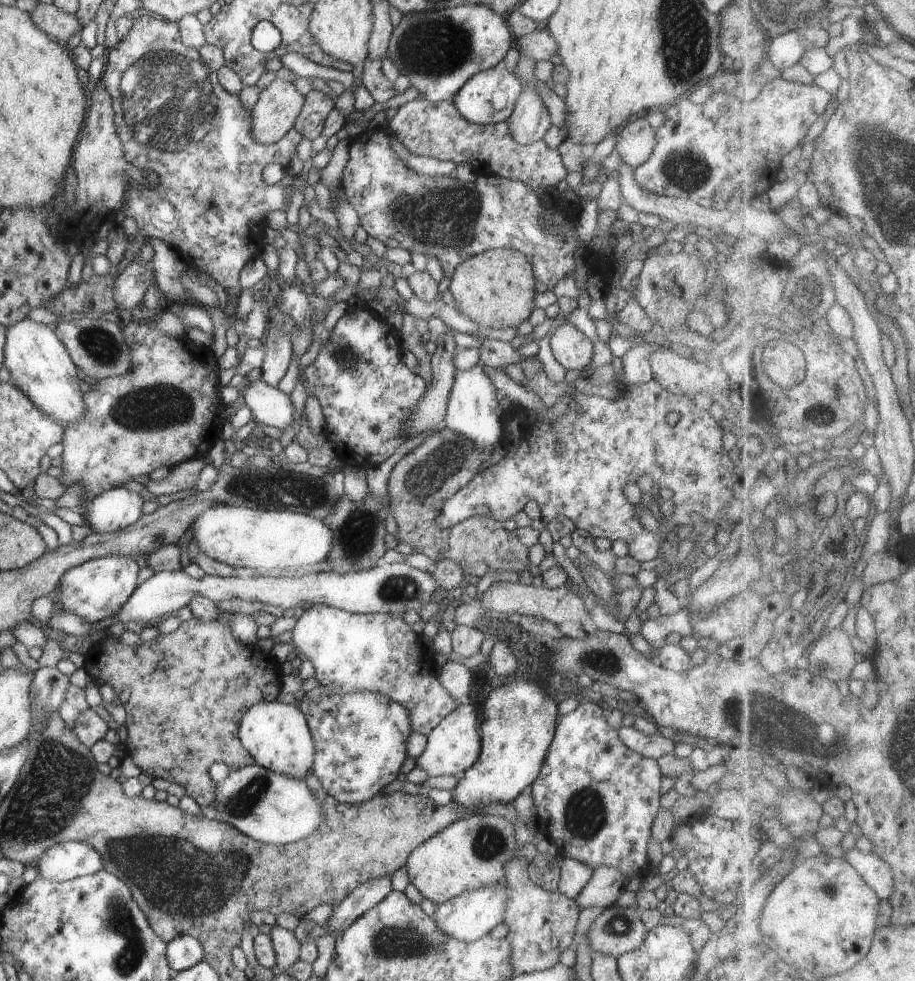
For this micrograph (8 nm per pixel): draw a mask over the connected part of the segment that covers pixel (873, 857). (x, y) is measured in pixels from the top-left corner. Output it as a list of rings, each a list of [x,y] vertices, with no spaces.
[[[856,848],[845,852],[845,858],[865,876],[882,900],[892,900],[896,892],[896,870],[886,858],[873,851],[866,854]]]

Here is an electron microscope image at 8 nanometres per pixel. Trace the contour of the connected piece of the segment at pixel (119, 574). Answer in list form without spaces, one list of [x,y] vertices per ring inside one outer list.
[[[107,555],[106,557],[88,560],[79,566],[70,568],[59,582],[59,586],[51,595],[52,600],[60,602],[65,612],[76,614],[90,624],[96,624],[104,618],[116,614],[128,602],[128,598],[136,591],[138,574],[143,563],[137,558]]]

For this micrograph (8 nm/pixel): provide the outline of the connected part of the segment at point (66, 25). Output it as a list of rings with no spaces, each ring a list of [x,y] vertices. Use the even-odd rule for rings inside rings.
[[[38,4],[29,12],[32,22],[46,32],[51,38],[59,42],[67,42],[71,37],[80,35],[79,31],[85,27],[75,14],[68,14],[52,4]]]

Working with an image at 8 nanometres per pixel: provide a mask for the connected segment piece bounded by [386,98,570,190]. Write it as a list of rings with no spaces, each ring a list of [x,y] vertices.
[[[419,98],[412,100],[412,102],[407,102],[404,106],[400,106],[398,112],[387,122],[386,129],[391,134],[394,134],[412,154],[420,157],[431,157],[440,161],[448,160],[454,162],[455,165],[468,163],[472,166],[472,170],[477,176],[492,175],[520,180],[532,190],[536,190],[540,186],[557,186],[570,174],[565,169],[558,150],[550,148],[544,140],[538,140],[538,142],[532,142],[531,144],[526,144],[526,146],[518,144],[512,138],[512,134],[510,134],[510,124],[507,121],[490,125],[470,123],[459,115],[452,100],[434,104]]]

